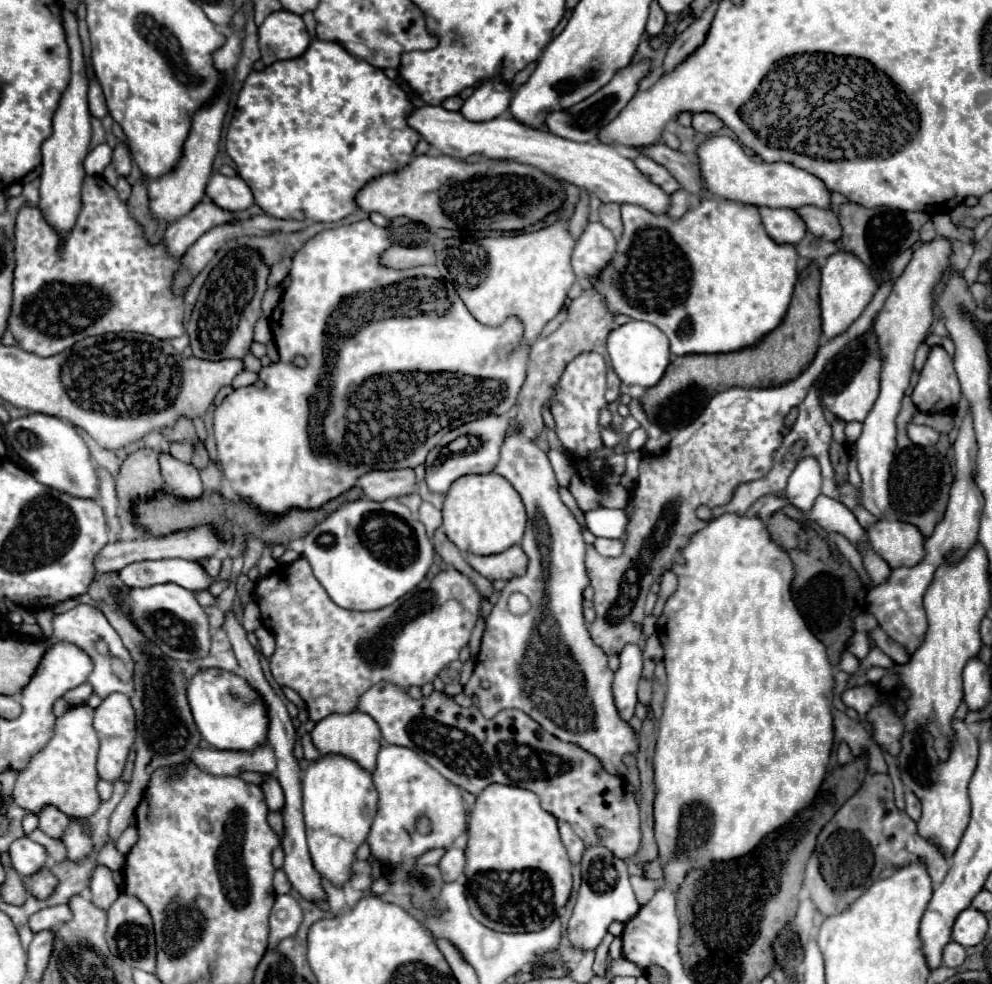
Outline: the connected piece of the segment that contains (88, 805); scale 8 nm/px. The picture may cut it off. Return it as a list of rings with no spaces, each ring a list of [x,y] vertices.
[[[87,704],[69,708],[61,718],[57,718],[55,736],[49,740],[49,744],[31,758],[29,766],[19,772],[15,788],[13,788],[13,802],[25,810],[31,810],[33,814],[39,812],[39,808],[53,804],[59,810],[63,810],[69,816],[89,818],[95,814],[95,808],[99,808],[101,800],[97,794],[97,750],[99,750],[99,738],[93,728],[93,708]]]

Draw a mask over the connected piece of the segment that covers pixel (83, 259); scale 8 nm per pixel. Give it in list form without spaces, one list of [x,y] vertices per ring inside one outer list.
[[[85,176],[83,208],[81,208],[81,214],[77,218],[77,226],[73,228],[73,232],[65,238],[65,242],[61,246],[57,244],[55,230],[47,226],[39,208],[25,206],[17,214],[15,282],[13,282],[13,310],[11,310],[11,316],[9,316],[9,332],[17,338],[17,342],[23,350],[33,352],[37,356],[55,356],[55,354],[71,348],[75,342],[79,342],[87,336],[101,336],[101,334],[111,334],[111,332],[137,332],[137,334],[149,334],[149,336],[155,336],[155,338],[161,338],[161,340],[163,338],[177,338],[185,332],[183,330],[183,296],[175,296],[171,292],[171,276],[179,268],[179,264],[181,264],[181,258],[171,260],[171,256],[167,256],[167,252],[163,252],[163,244],[159,244],[159,248],[151,248],[151,244],[147,244],[147,240],[143,240],[143,232],[139,232],[139,224],[135,224],[135,220],[131,220],[131,216],[127,212],[127,204],[123,204],[119,200],[113,186],[109,186],[101,176]]]

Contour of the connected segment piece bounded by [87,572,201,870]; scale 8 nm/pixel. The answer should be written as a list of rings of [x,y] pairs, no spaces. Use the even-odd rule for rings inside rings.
[[[117,572],[97,574],[87,590],[87,594],[93,600],[103,600],[103,614],[107,616],[111,626],[119,632],[119,636],[123,638],[123,644],[127,646],[127,650],[131,652],[131,656],[135,660],[135,694],[131,700],[135,714],[137,714],[135,770],[133,770],[133,778],[129,782],[127,794],[123,796],[123,800],[119,802],[115,812],[111,814],[109,842],[99,850],[99,854],[95,858],[97,866],[107,866],[109,870],[121,870],[125,866],[125,856],[117,852],[115,840],[129,826],[129,818],[133,816],[137,804],[141,802],[151,774],[161,766],[173,766],[173,764],[183,762],[199,746],[199,740],[201,740],[199,730],[197,730],[193,716],[191,716],[191,710],[189,710],[187,696],[185,696],[187,678],[183,676],[177,662],[169,656],[163,656],[163,652],[155,644],[151,644],[151,640],[147,640],[147,636],[143,636],[143,632],[139,632],[139,628],[135,628],[135,624],[131,624],[131,620],[127,620],[127,616],[119,616],[119,612],[115,612],[115,596],[119,596],[119,592],[125,592],[125,590],[127,590],[127,586],[117,578]]]

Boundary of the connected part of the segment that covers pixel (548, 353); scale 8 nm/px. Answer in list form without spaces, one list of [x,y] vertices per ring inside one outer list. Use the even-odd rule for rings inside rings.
[[[591,288],[591,290],[583,290],[579,298],[571,300],[567,320],[553,334],[535,340],[535,344],[529,350],[529,358],[527,358],[525,384],[521,386],[521,392],[517,396],[517,406],[519,406],[517,422],[523,426],[523,436],[533,440],[545,430],[541,412],[543,408],[551,408],[555,400],[555,386],[559,384],[559,378],[563,376],[565,366],[581,352],[597,352],[605,358],[607,356],[605,340],[609,332],[615,328],[617,328],[615,314],[609,312],[605,298],[597,290]]]

